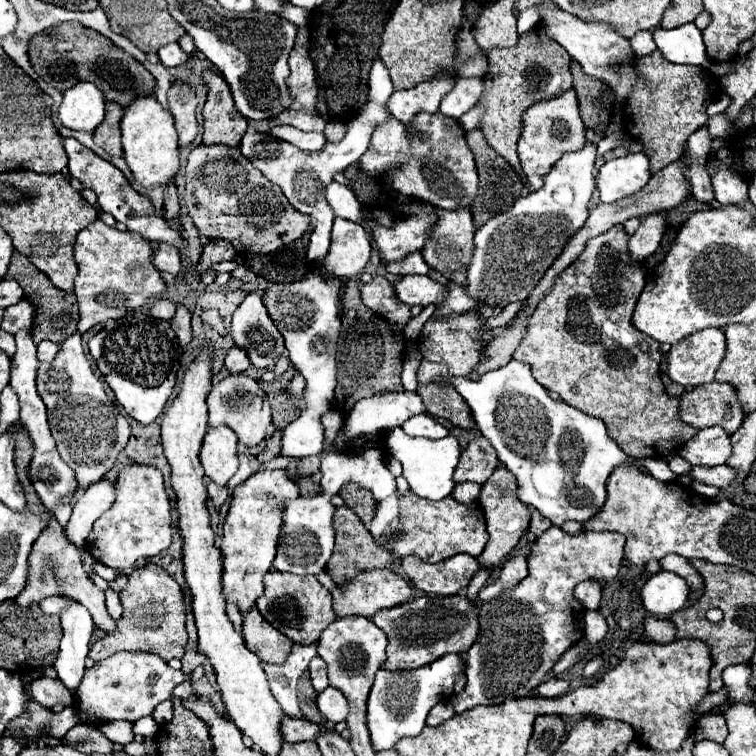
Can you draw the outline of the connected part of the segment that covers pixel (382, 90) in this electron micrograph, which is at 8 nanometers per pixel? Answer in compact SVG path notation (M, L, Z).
M375 56L373 66L369 70L369 102L349 122L347 134L341 142L327 142L321 148L321 152L303 152L289 142L283 142L269 134L259 134L259 132L247 132L241 140L239 148L241 148L243 156L247 160L251 160L251 164L257 170L261 170L267 180L271 180L273 184L277 184L283 190L283 194L287 196L287 200L291 202L291 206L295 210L309 214L313 218L314 229L307 251L307 258L311 261L321 262L329 250L329 236L331 236L329 232L331 232L331 224L333 224L335 216L333 216L333 208L329 206L329 202L325 198L325 190L337 172L343 172L349 164L355 164L361 158L361 154L367 150L373 128L389 116L389 112L385 110L385 104L387 104L387 98L391 96L391 92L393 92L393 86L391 86L389 70L383 66L381 58Z

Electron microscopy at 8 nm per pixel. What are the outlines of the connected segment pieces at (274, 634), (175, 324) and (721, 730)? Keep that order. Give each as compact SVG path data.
M255 606L243 616L243 638L263 662L283 662L293 646L285 634L279 634L279 630L267 624Z
M177 304L177 312L169 324L177 334L181 346L187 346L191 342L191 312L183 304Z
M705 714L703 722L699 722L697 728L703 732L703 736L707 740L713 740L713 742L719 742L719 744L723 744L727 734L729 734L723 714Z

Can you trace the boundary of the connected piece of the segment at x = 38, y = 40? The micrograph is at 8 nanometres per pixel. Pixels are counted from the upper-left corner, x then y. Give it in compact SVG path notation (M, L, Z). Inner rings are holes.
M77 22L53 26L51 30L45 30L43 34L31 38L29 58L33 70L61 92L69 90L77 82L93 82L99 86L99 90L103 90L103 96L107 100L129 106L137 96L151 96L155 88L153 76L143 68L141 62L135 62L131 54L119 50L119 46L115 46L109 38L103 38L95 30L87 30Z

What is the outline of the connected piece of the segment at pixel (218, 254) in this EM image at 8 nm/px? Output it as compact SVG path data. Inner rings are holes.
M211 238L201 252L199 264L197 264L197 274L205 274L205 272L213 272L213 264L217 262L225 262L225 260L235 260L239 256L239 252L235 250L235 246L231 246L229 242L223 242L223 238Z

